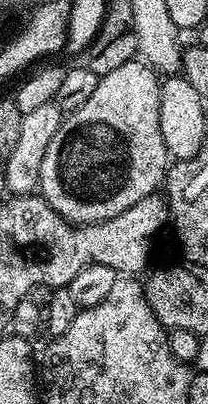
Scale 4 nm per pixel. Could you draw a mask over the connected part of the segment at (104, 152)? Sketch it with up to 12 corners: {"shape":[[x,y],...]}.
{"shape":[[99,76],[57,129],[38,194],[74,224],[164,186],[161,79]]}

